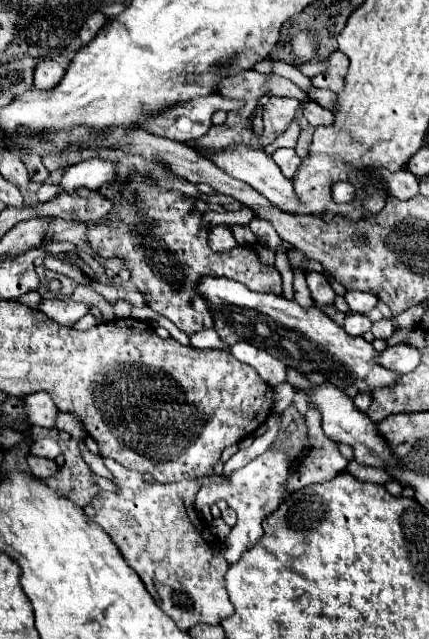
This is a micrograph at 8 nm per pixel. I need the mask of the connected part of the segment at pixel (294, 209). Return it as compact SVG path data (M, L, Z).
M226 147L222 151L210 153L210 159L220 169L224 169L228 175L232 175L234 179L240 179L240 181L248 183L250 187L258 189L258 193L268 197L278 209L282 209L286 213L298 213L298 195L294 193L292 181L282 175L282 171L274 163L274 159L268 157L264 151L256 151L256 149L248 149L248 147Z

